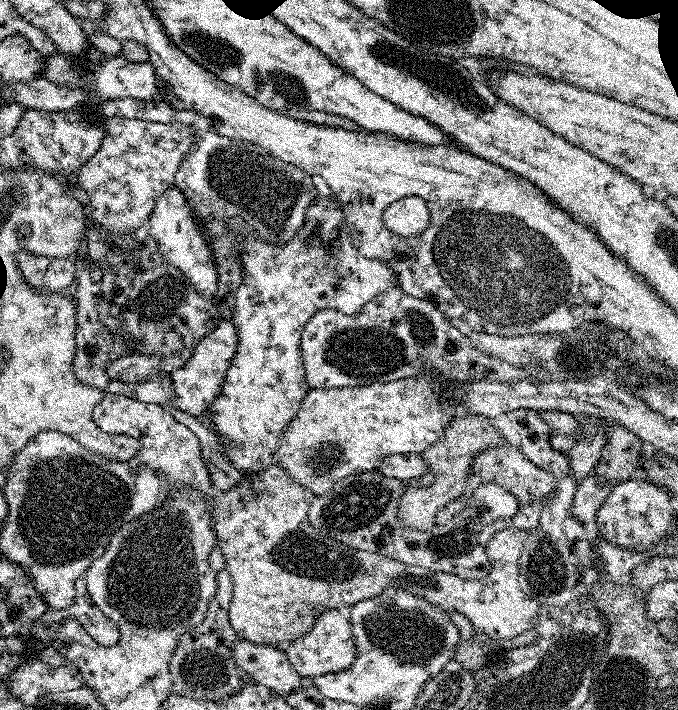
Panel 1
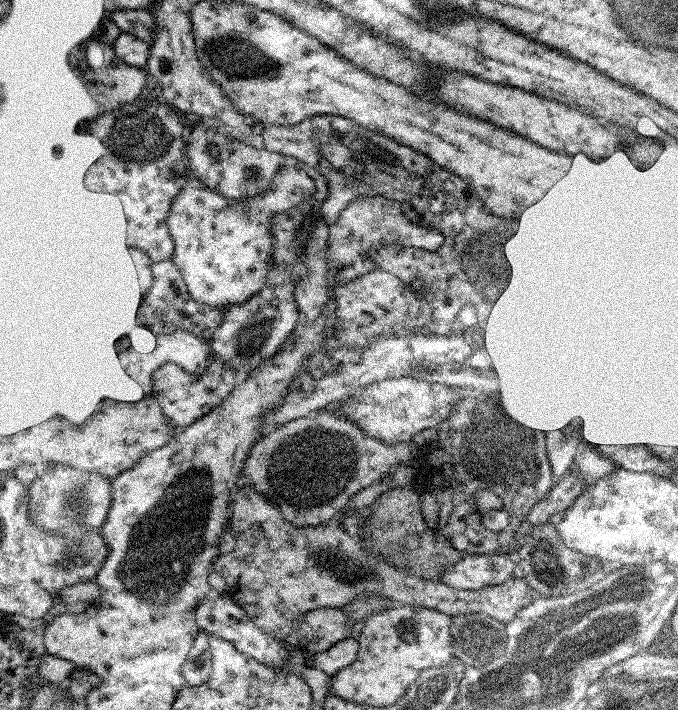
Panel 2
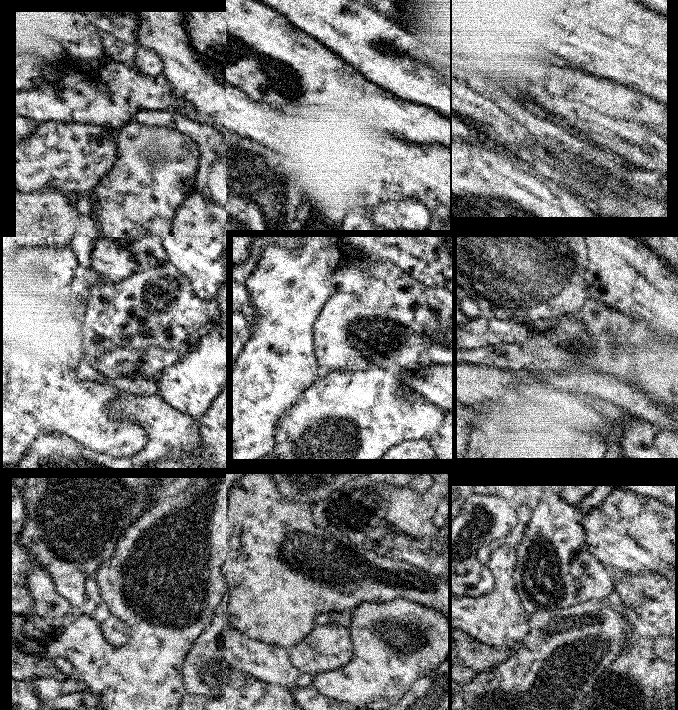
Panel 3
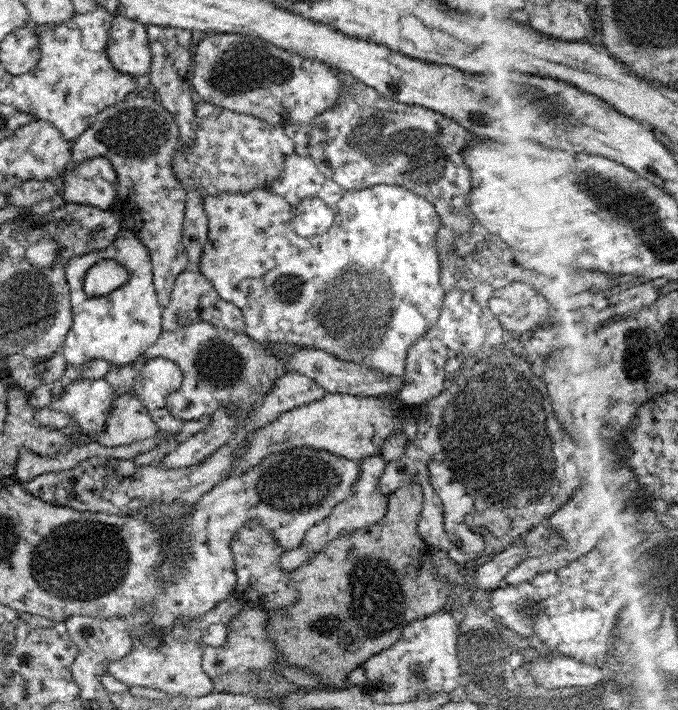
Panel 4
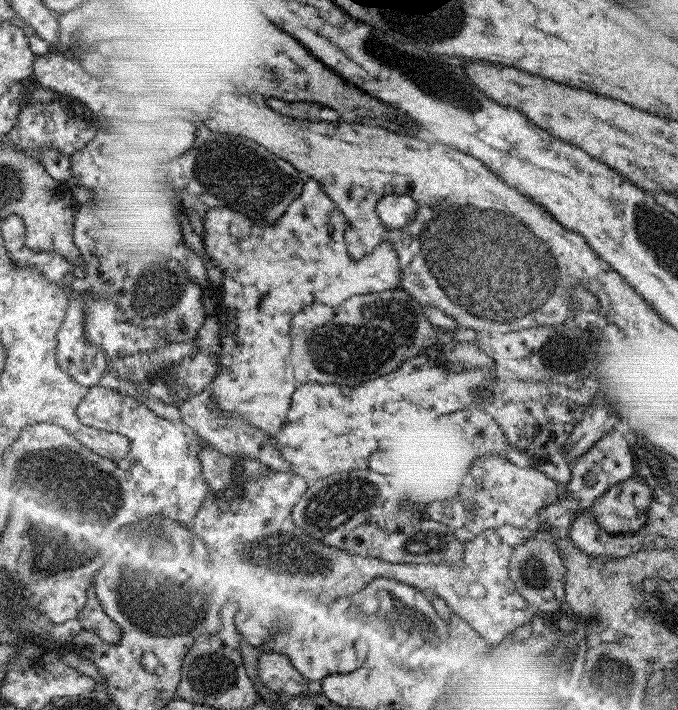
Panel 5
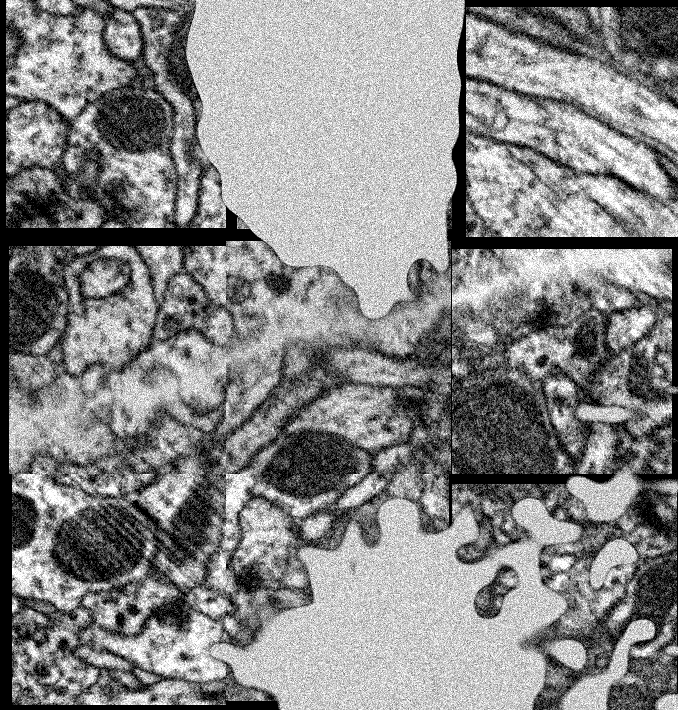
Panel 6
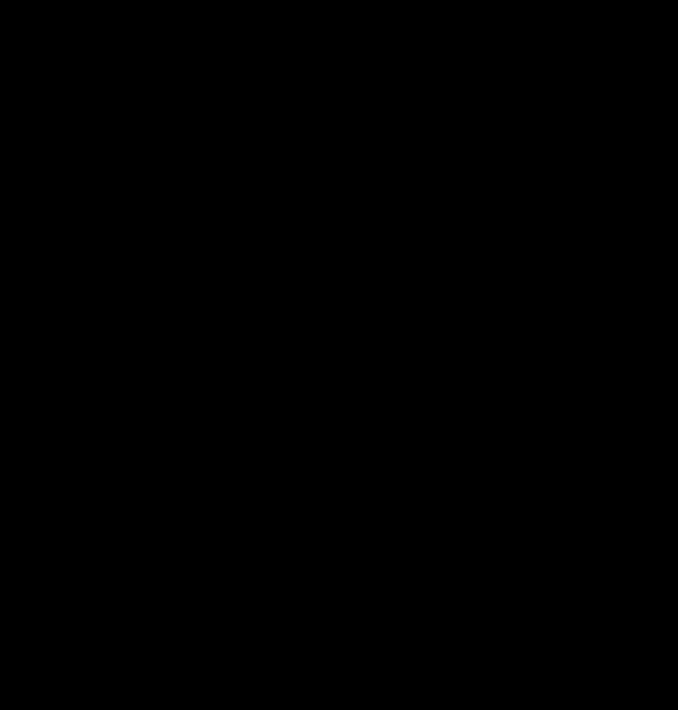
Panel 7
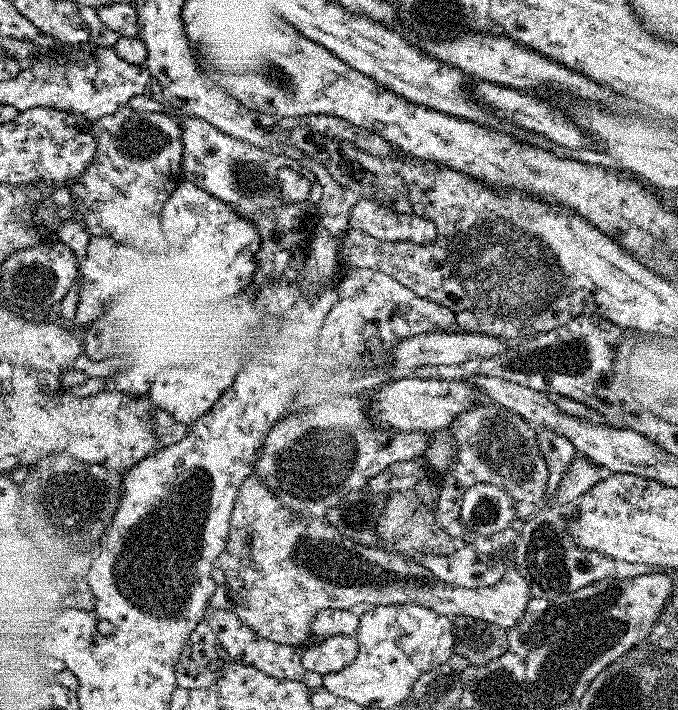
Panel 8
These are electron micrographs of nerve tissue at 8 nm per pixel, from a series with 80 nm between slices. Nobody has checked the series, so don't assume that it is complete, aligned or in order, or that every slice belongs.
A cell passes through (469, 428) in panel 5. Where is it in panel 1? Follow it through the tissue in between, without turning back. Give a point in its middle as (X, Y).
(450, 458)

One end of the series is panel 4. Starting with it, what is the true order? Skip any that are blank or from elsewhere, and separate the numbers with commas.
4, 6, 2, 8, 3, 1, 5

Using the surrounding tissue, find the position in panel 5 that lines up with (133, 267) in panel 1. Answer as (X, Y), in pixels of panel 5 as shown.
(123, 263)

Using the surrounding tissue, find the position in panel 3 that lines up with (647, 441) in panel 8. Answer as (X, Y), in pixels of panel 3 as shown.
(652, 425)

